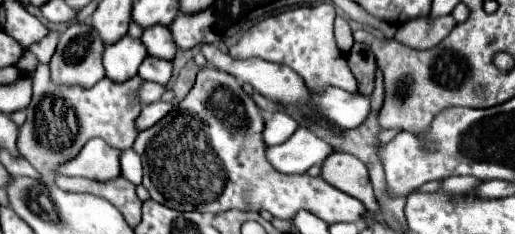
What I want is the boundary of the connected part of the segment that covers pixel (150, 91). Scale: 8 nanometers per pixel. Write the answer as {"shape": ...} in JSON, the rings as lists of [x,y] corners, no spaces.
{"shape":[[[145,82],[140,86],[140,90],[138,90],[138,100],[140,100],[140,104],[144,106],[144,104],[152,104],[152,102],[156,102],[156,100],[160,100],[160,96],[162,96],[162,92],[164,92],[166,88],[164,86],[160,86],[160,84],[152,84],[152,82]]]}

